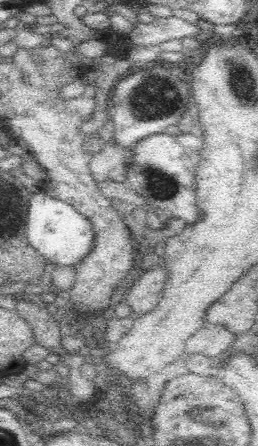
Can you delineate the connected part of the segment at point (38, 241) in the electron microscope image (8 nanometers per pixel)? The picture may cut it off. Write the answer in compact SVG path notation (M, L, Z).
M46 188L32 193L26 217L26 241L53 265L71 265L83 261L92 246L92 227L89 220L72 205L51 197Z

